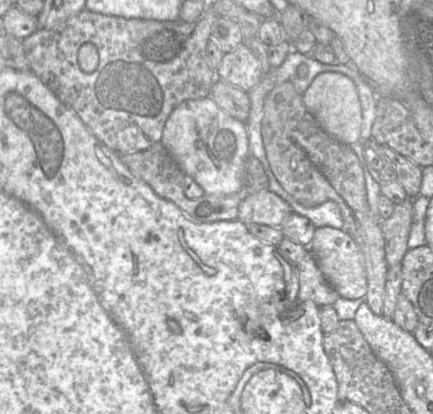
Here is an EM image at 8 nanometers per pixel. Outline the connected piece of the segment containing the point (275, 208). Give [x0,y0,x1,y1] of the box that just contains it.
[238,190,294,227]

